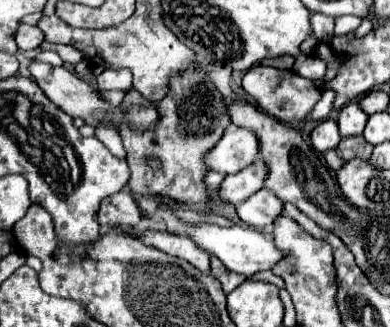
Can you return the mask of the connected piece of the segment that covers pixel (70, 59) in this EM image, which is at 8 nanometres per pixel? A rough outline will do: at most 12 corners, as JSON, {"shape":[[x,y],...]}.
{"shape":[[47,46],[63,58],[65,64],[75,66],[83,60],[79,50],[71,46]]}

